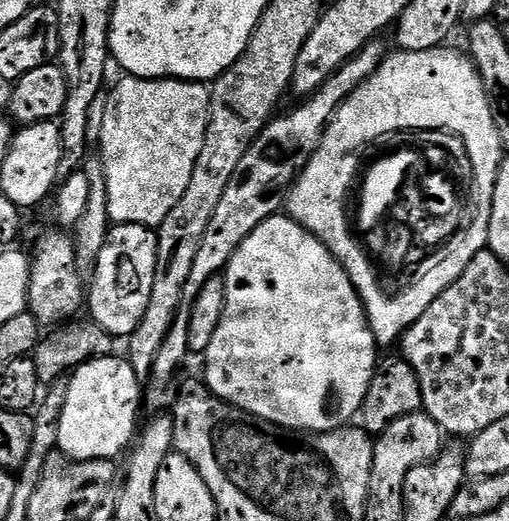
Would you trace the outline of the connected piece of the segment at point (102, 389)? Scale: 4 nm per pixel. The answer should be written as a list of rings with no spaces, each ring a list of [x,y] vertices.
[[[125,356],[93,357],[90,361],[84,362],[68,377],[68,399],[64,399],[64,411],[60,415],[57,448],[73,461],[118,459],[122,452],[123,456],[131,448],[135,440],[136,430],[140,425],[138,401],[140,405],[143,397],[144,389],[140,384],[140,378]]]

